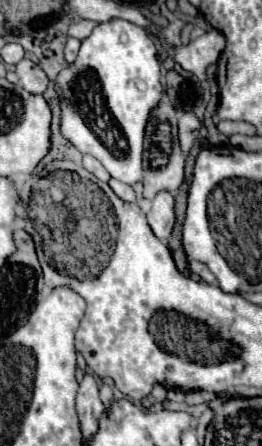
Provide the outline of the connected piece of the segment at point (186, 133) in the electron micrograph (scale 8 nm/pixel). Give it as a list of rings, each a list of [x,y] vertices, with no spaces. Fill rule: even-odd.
[[[193,111],[183,113],[181,121],[179,121],[179,137],[181,137],[181,151],[183,155],[187,155],[199,135],[201,129],[201,121],[197,119],[197,115]]]

